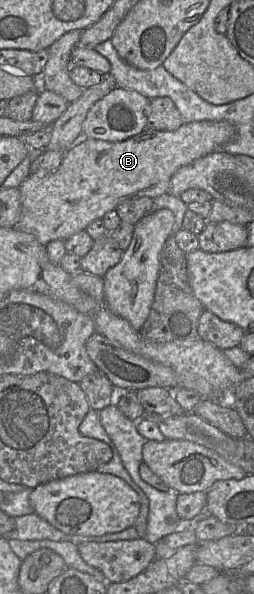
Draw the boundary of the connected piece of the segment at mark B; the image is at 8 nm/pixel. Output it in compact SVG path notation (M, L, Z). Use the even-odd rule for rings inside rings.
M194 121L183 123L175 130L145 128L142 132L118 142L83 137L68 148L60 166L50 173L31 173L19 186L21 195L21 218L16 227L34 235L47 245L53 240L66 241L73 234L85 230L96 219L116 209L123 201L137 198L157 198L169 193L170 180L181 167L196 159L222 150L222 146L235 136L235 127L228 121Z

